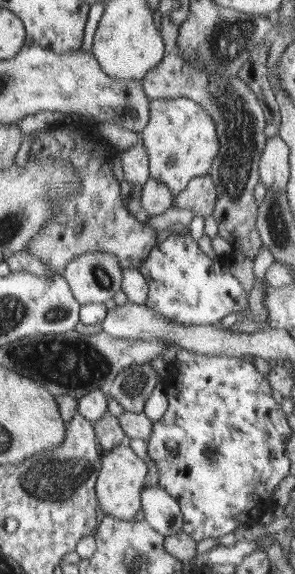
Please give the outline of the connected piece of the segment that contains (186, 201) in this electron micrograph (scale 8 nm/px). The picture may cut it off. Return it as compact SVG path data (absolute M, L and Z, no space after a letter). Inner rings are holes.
M208 174L194 177L173 197L173 208L192 210L194 216L206 218L213 211L215 186Z

